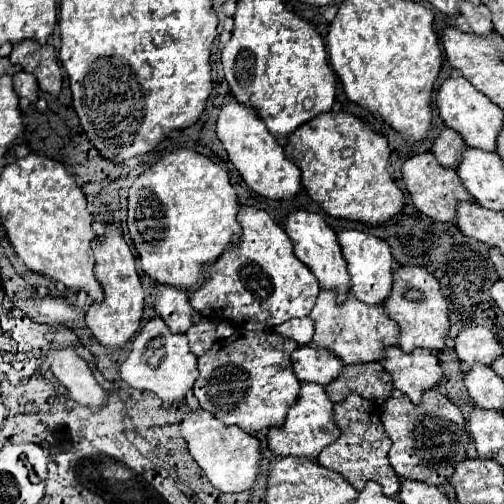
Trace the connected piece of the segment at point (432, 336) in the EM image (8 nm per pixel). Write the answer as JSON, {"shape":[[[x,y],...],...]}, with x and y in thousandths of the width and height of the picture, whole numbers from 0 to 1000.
{"shape":[[[802,526],[778,538],[782,565],[778,581],[770,585],[770,597],[762,597],[766,621],[790,641],[794,665],[790,665],[790,688],[798,696],[817,696],[825,688],[837,692],[881,692],[881,669],[889,661],[889,597],[869,573],[865,550],[849,542],[841,530],[817,530]]]}

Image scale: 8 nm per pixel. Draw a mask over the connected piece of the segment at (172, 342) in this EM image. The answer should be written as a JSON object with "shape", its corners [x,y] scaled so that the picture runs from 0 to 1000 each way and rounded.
{"shape":[[[317,629],[290,637],[270,661],[254,712],[238,724],[238,748],[266,772],[290,772],[310,780],[325,796],[357,796],[381,772],[393,728],[389,708],[373,692],[369,661],[341,661]]]}

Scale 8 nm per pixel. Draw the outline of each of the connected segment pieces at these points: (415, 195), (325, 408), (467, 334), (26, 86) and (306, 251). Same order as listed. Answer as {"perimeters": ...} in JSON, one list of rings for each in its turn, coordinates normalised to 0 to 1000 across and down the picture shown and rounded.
{"perimeters":[[[[857,300],[817,308],[802,319],[802,327],[798,327],[798,363],[806,367],[821,411],[829,419],[837,419],[841,427],[865,435],[865,438],[901,438],[905,407],[913,399],[940,399],[937,387],[929,391],[929,379],[921,375],[913,351],[905,347],[905,339],[889,335],[889,331],[877,331],[865,319]]],[[[595,764],[595,784],[587,800],[571,812],[567,835],[556,847],[532,851],[532,887],[548,903],[583,903],[583,907],[603,907],[603,911],[627,911],[635,891],[647,883],[663,879],[671,871],[675,855],[659,835],[659,796],[643,780],[639,764]]],[[[925,645],[901,673],[901,696],[925,724],[940,716],[972,724],[984,708],[996,704],[996,685],[980,673],[972,653],[956,645]]],[[[36,141],[24,149],[24,161],[28,161],[28,181],[36,185],[36,192],[48,192],[63,204],[75,196],[75,161],[63,145]]],[[[603,415],[575,419],[563,438],[563,458],[583,486],[583,506],[607,522],[627,546],[639,573],[671,573],[671,597],[683,597],[683,585],[694,577],[694,546],[687,538],[687,518],[679,510],[667,462],[651,450],[639,423],[615,423]]]]}

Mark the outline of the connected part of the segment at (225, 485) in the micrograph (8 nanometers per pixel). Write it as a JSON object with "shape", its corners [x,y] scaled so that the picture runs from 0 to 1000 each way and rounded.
{"shape":[[[393,812],[365,827],[357,839],[361,867],[373,879],[373,895],[385,907],[385,915],[401,927],[401,935],[413,942],[417,958],[444,978],[468,978],[496,970],[504,962],[508,938],[516,935],[516,879],[504,863],[484,859],[476,847],[456,847],[437,839],[421,819]]]}

